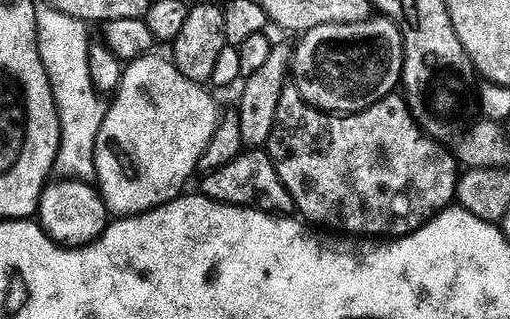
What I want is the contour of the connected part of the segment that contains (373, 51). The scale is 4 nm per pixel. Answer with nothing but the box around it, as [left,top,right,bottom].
[289,16,403,114]

